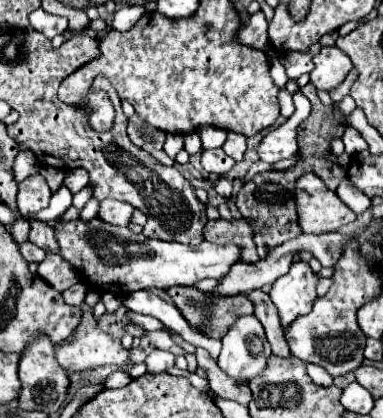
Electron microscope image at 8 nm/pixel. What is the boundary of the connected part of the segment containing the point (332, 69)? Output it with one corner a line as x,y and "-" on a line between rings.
324,46
314,58
314,70
310,72
310,82
318,90
336,88
350,72
352,62
338,46

